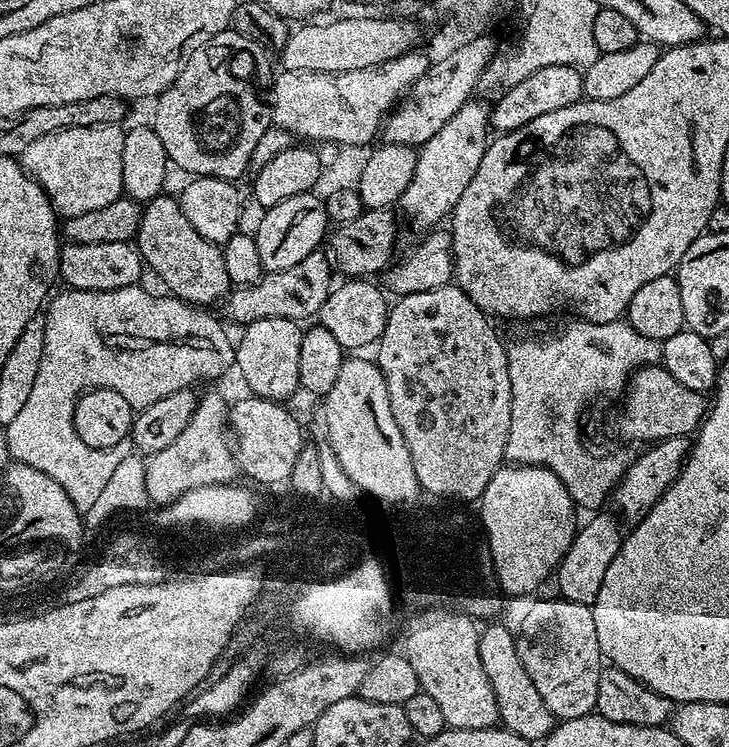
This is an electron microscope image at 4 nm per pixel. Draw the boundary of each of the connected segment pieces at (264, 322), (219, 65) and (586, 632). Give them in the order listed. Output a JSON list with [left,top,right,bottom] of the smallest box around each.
[[235,318,302,402],[150,30,270,182],[515,599,602,721]]

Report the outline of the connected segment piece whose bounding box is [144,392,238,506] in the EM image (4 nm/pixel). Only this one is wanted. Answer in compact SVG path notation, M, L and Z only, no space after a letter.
M208 392L199 397L186 430L158 454L147 457L146 494L153 505L159 506L174 502L180 495L198 486L227 484L237 475L236 458L233 445L230 443L228 427L229 401L224 401L216 392Z

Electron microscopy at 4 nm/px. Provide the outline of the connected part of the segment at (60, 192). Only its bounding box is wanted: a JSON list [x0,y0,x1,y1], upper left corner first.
[18,124,125,218]

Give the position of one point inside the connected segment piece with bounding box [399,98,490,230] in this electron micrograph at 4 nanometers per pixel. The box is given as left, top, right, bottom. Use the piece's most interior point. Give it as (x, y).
(444, 166)

